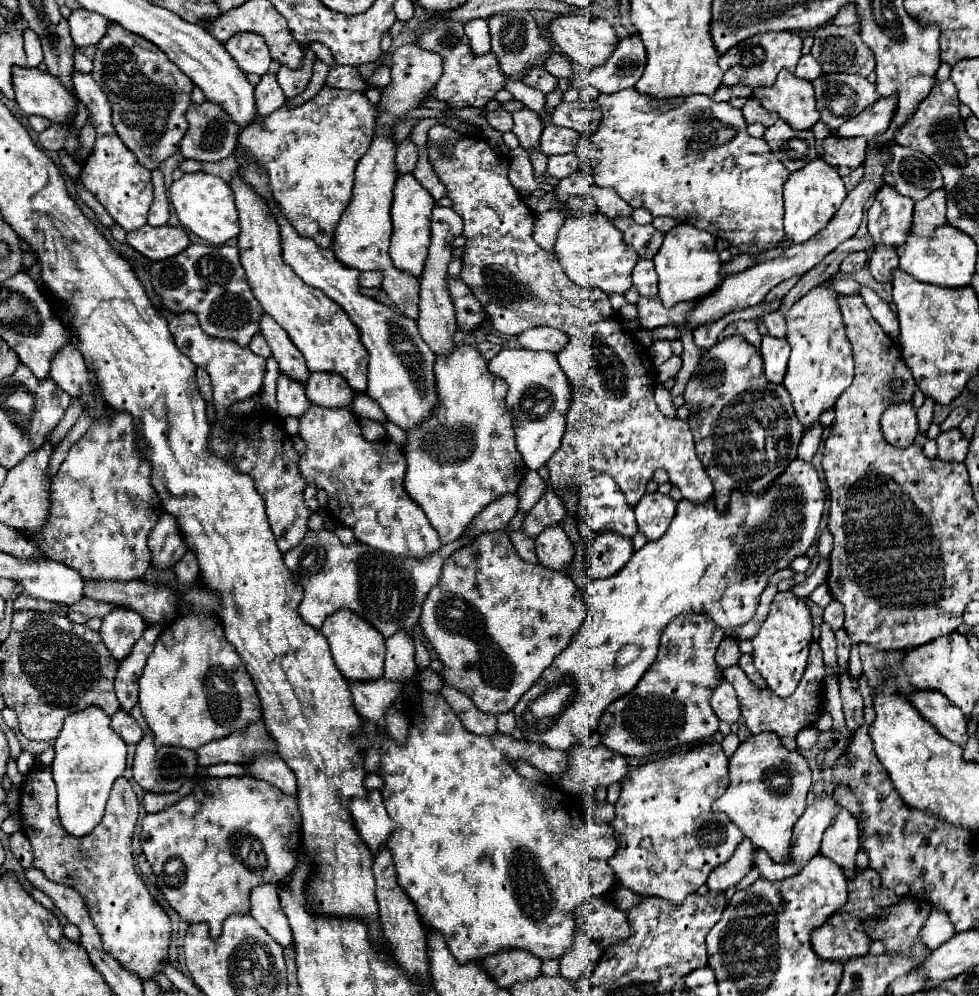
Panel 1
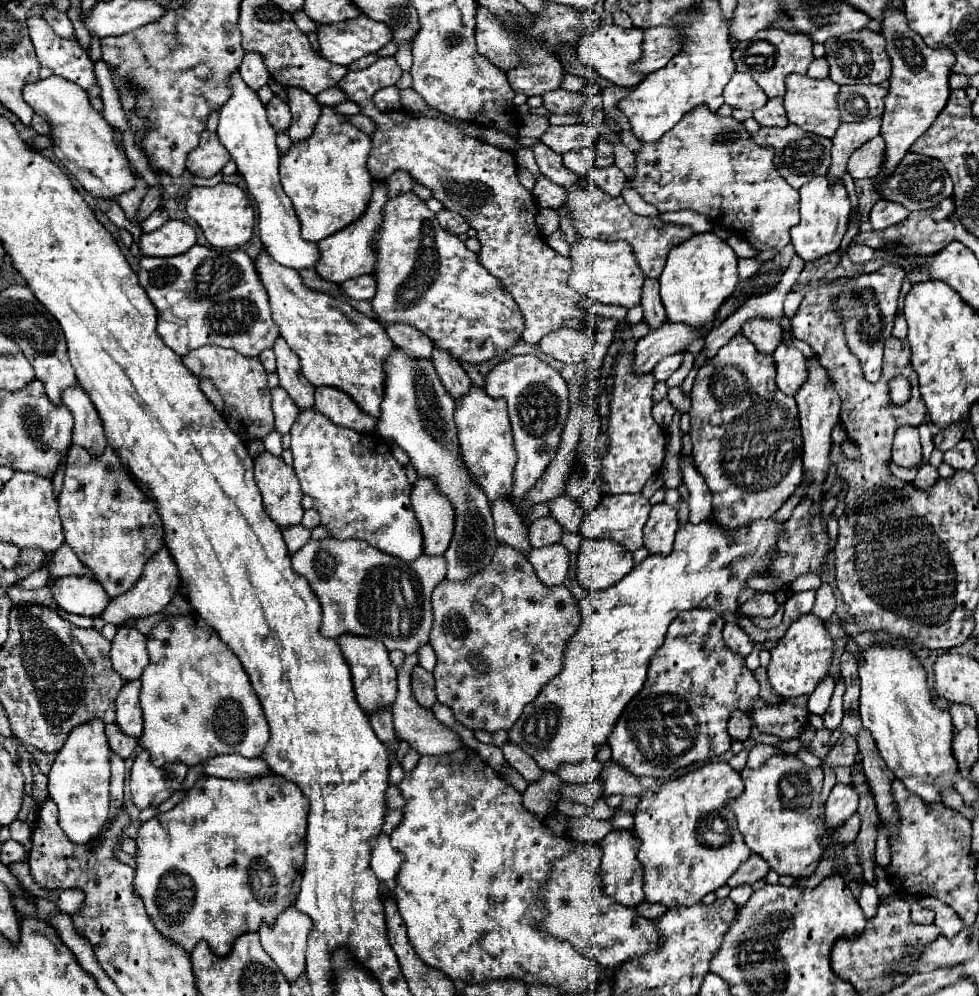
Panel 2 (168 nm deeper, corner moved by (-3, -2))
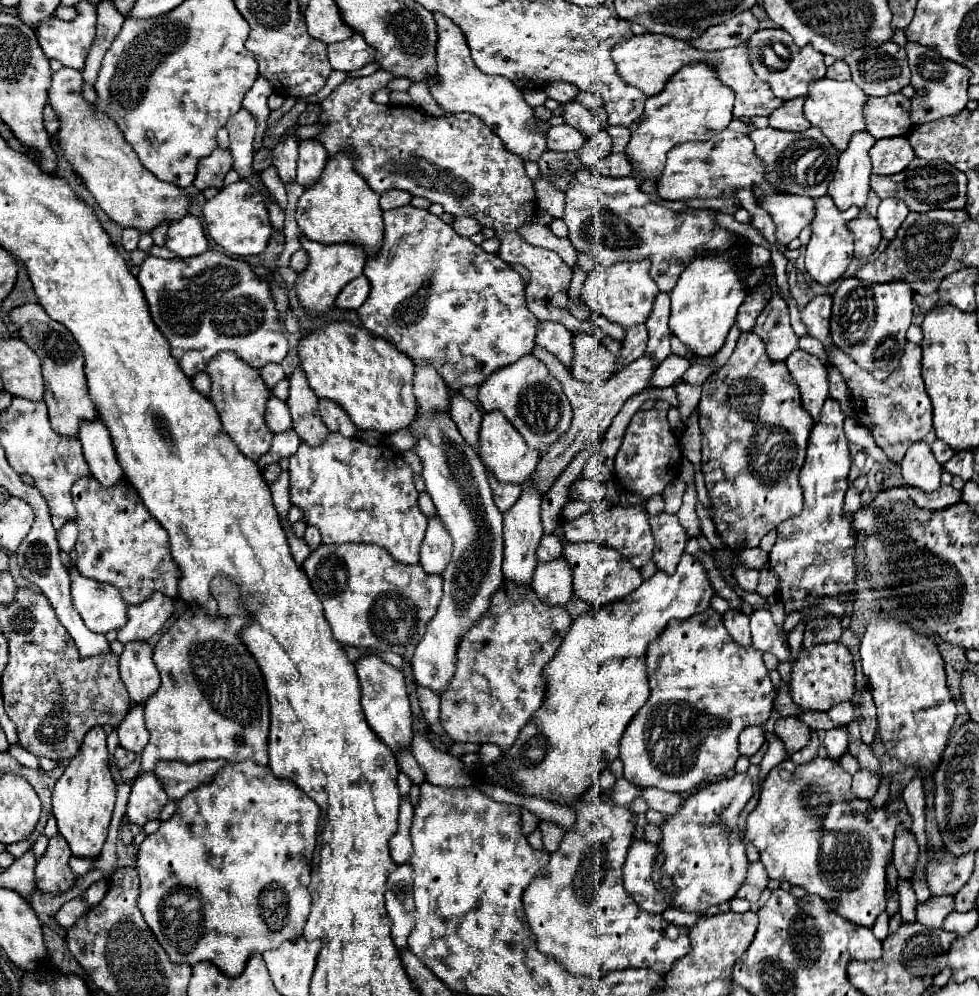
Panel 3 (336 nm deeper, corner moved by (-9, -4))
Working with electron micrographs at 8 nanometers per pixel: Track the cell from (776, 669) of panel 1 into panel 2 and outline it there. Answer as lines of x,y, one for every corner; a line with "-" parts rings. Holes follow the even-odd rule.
802,614
794,620
784,636
776,642
770,650
770,664
768,664
768,680
774,692
782,698
794,696
808,696
814,692
816,684
830,674
830,658
832,658
832,638
824,622
814,614

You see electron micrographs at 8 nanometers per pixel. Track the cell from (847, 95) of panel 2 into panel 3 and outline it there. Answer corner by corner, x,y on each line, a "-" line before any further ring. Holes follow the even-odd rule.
888,94
882,98
870,98
864,106
868,132
880,138
906,136
912,128
910,122
910,100
904,94

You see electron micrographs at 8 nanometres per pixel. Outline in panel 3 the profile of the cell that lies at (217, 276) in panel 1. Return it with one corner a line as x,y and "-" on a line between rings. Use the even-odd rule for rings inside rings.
216,250
188,260
148,256
140,266
138,284
150,306
154,324
168,338
170,352
188,378
204,372
208,360
224,350
234,352
258,370
268,362
280,364
288,352
288,340
282,332
270,286
242,260

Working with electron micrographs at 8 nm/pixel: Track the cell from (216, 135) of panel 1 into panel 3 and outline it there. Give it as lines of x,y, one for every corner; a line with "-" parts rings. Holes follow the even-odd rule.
216,148
216,152
212,152
212,156
206,156
204,160
200,160
194,188
198,188
200,192
206,188
220,190
224,186
222,180
230,168
232,168
232,154
228,150

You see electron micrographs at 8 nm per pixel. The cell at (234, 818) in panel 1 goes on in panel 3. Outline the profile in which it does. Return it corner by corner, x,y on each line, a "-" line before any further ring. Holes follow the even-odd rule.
228,762
224,768
220,768
220,772
216,772
216,776
212,778
212,784
202,784
196,790
188,792
188,796
184,796
184,800
176,804
176,812
172,814
172,818
168,818
166,822
160,822
160,828
154,834
144,838
144,842
140,844
138,860
136,860
136,870
140,876
138,908
144,914
144,920
154,932
156,940
170,956
170,960
174,964
188,964
188,966
194,966
198,962
210,962
228,978
236,978
244,972
246,962
252,954
262,954
266,950
278,948
286,940
294,942
296,938
300,938
310,914
308,884
310,884
310,872
312,872
312,856
314,856
316,838
318,838
318,818
320,818
318,804
308,800
304,792
298,792
292,780
276,778
272,776
272,770
268,766
260,766
254,762

